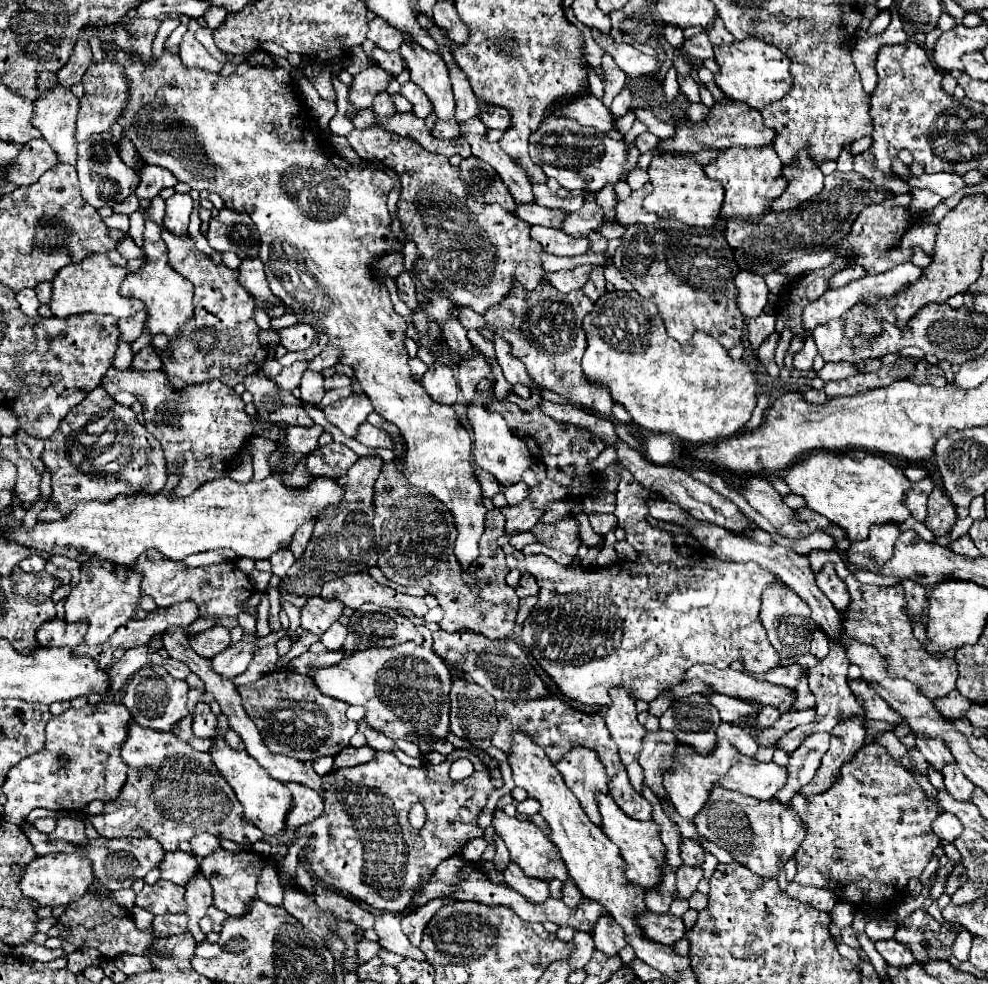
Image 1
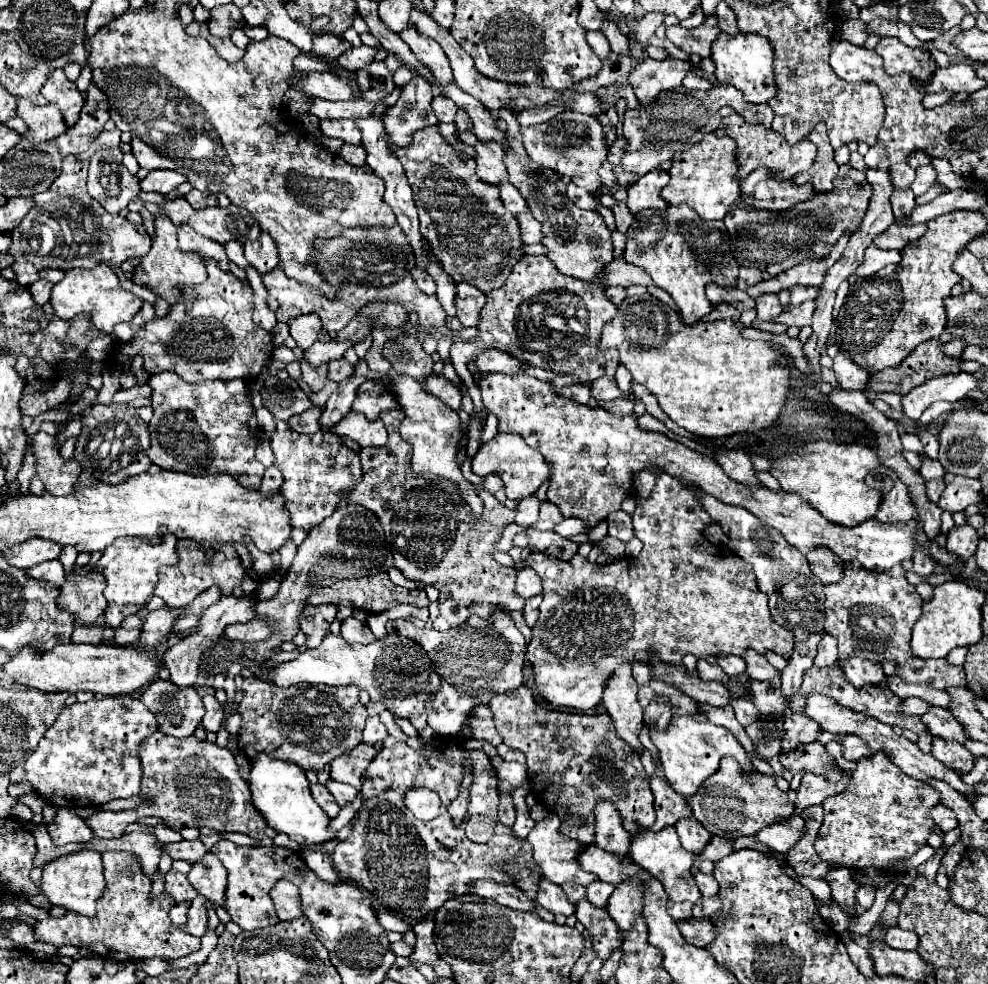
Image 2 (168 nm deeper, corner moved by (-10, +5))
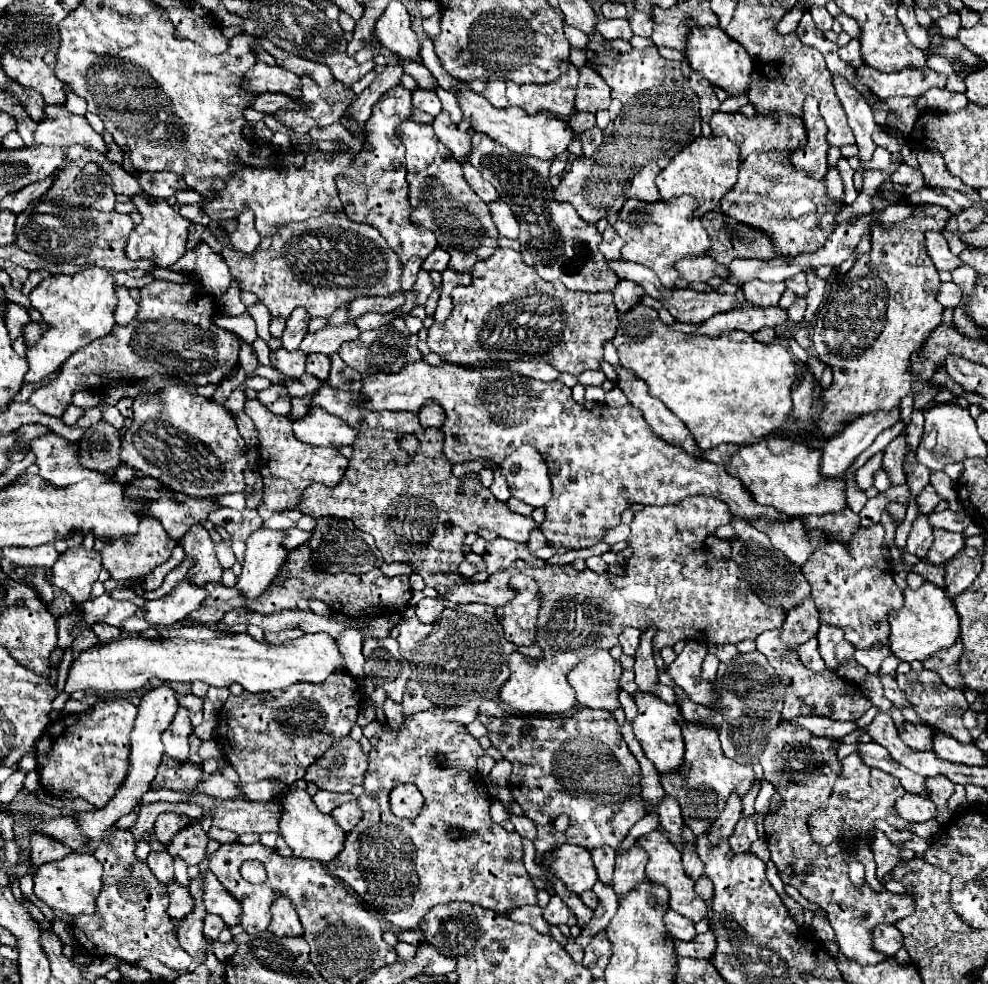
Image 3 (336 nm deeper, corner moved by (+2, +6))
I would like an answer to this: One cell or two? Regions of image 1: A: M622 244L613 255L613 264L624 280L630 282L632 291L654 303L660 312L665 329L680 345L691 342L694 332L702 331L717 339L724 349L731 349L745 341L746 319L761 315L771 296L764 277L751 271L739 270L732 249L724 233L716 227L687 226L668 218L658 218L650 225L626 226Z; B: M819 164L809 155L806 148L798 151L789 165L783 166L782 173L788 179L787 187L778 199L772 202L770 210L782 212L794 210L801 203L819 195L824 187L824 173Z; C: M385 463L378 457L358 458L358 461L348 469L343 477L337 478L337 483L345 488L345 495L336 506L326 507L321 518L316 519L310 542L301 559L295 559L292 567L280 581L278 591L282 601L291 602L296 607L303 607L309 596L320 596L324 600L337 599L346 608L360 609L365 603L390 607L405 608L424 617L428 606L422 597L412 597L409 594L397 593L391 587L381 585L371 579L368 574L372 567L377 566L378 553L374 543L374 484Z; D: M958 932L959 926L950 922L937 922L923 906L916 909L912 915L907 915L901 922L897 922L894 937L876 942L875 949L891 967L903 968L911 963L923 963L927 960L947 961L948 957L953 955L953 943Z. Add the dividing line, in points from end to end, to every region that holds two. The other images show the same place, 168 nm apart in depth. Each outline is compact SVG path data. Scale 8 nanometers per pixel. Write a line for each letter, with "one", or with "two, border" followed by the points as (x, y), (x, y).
A: two, border (739, 270), (733, 279), (736, 288), (736, 304), (739, 311), (746, 318)
B: one
C: two, border (366, 572), (354, 571), (343, 574), (326, 582), (321, 587), (321, 590)
D: two, border (893, 938), (904, 943), (909, 948), (910, 954), (915, 961)

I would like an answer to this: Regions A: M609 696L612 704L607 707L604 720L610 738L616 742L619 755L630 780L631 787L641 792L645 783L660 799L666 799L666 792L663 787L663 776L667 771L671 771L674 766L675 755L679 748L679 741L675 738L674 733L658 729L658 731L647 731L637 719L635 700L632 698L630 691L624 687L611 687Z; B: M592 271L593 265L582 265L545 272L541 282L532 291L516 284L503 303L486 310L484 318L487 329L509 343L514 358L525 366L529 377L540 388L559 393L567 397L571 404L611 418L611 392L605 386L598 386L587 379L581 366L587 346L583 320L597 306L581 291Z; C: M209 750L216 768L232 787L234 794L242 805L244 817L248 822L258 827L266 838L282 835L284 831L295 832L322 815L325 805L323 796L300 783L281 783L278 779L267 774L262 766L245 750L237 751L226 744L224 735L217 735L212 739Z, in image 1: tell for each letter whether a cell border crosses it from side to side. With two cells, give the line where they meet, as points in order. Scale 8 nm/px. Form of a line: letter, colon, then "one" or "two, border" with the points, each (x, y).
A: two, border (647, 731), (641, 739), (641, 747), (637, 757), (642, 770), (642, 778), (645, 782)
B: two, border (544, 276), (556, 289), (563, 293), (578, 288), (580, 290)
C: two, border (285, 784), (292, 796), (291, 807), (286, 818), (288, 830)

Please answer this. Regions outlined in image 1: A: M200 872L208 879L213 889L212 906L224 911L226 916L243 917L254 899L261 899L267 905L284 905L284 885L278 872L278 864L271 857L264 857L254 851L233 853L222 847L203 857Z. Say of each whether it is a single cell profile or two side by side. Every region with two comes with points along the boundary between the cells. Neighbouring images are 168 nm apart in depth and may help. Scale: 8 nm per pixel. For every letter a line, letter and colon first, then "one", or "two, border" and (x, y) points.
A: two, border (277, 869), (269, 864), (260, 873), (256, 882), (257, 897)

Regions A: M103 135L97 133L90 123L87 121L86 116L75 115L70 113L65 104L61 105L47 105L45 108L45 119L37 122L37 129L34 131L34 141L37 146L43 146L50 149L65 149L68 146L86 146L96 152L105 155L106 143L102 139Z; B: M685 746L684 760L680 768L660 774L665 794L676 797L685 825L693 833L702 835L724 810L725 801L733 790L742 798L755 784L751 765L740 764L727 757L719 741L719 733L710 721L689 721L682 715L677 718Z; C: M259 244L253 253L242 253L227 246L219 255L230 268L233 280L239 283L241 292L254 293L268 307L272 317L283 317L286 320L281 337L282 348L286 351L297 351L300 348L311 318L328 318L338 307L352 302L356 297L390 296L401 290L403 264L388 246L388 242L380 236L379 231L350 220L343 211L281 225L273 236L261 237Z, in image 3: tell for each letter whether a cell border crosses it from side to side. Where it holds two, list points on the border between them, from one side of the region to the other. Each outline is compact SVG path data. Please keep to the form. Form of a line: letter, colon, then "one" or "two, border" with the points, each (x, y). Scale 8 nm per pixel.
A: one
B: one
C: two, border (310, 318), (308, 313), (301, 306), (298, 306), (286, 320)

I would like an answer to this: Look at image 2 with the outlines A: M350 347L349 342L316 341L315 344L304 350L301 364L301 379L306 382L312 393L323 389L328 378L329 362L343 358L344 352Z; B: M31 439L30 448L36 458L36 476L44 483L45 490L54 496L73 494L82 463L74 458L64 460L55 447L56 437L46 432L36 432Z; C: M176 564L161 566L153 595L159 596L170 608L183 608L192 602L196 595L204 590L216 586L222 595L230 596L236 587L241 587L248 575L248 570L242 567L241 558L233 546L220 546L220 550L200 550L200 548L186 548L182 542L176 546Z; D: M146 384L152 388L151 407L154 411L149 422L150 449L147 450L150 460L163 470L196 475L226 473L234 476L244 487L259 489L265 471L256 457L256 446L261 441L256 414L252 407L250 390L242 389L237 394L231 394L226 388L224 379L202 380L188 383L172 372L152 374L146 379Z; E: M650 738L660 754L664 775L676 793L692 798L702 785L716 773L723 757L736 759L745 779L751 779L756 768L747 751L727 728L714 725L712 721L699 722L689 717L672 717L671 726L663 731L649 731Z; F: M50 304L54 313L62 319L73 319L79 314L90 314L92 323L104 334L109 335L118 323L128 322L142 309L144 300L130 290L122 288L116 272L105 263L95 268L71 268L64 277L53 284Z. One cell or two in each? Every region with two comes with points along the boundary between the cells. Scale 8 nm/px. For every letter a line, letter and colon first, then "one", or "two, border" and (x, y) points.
A: two, border (304, 358), (311, 367), (317, 367), (323, 363), (326, 365)
B: one
C: one
D: one
E: one
F: one

